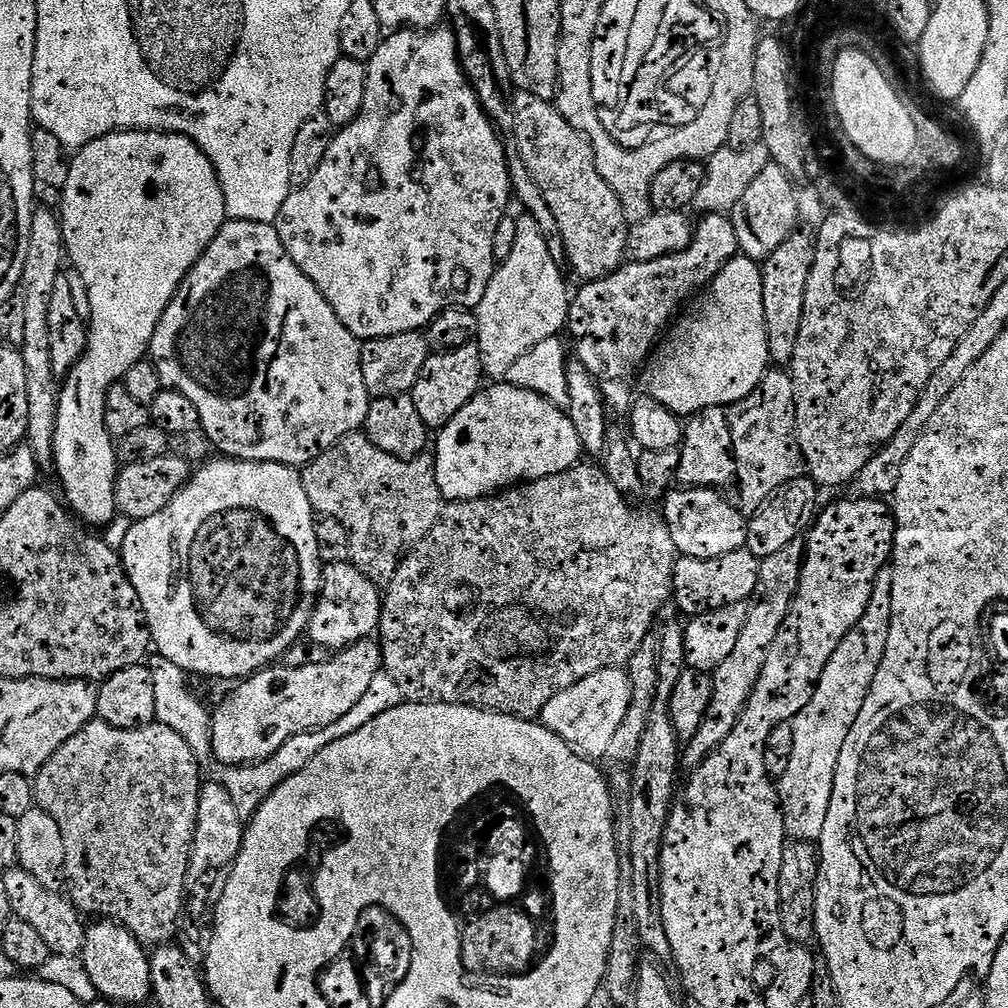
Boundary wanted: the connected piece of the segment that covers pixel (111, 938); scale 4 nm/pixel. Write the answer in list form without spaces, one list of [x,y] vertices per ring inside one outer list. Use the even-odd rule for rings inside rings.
[[[96,922],[86,932],[84,968],[92,975],[92,984],[109,1000],[140,1000],[152,992],[152,961],[145,945],[129,928],[115,922]],[[145,952],[145,953],[144,953]]]

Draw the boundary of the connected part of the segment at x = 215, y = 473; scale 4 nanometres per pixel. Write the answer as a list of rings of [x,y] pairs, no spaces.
[[[216,459],[220,460],[195,469],[172,503],[158,514],[135,521],[118,555],[136,591],[155,651],[186,673],[239,682],[279,661],[276,659],[302,636],[305,621],[292,620],[300,584],[315,589],[322,580],[322,563],[316,541],[317,517],[295,467]]]

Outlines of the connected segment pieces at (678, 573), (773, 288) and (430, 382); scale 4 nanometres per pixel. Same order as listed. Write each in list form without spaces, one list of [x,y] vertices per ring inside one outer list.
[[[741,550],[734,554],[722,554],[722,558],[708,557],[707,560],[702,558],[690,558],[689,556],[680,556],[677,559],[677,564],[674,563],[670,568],[670,596],[676,604],[685,612],[685,617],[691,618],[701,616],[707,612],[713,612],[719,608],[730,608],[740,606],[751,601],[752,594],[756,589],[758,582],[758,570],[760,569],[760,560],[747,550]]]
[[[797,230],[763,261],[762,274],[762,310],[766,334],[768,335],[768,354],[777,365],[791,365],[792,355],[796,349],[798,333],[802,328],[804,310],[804,293],[809,291],[808,276],[812,273],[813,264],[817,263],[816,242],[813,233]]]
[[[475,343],[462,346],[458,350],[429,355],[410,393],[416,417],[430,430],[443,428],[452,421],[454,414],[458,414],[458,410],[462,410],[462,406],[466,406],[481,391],[480,376],[484,375],[485,370],[480,365],[480,349]]]

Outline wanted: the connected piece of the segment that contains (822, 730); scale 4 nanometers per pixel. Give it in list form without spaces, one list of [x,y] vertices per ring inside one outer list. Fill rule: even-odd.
[[[838,646],[838,650],[834,650],[834,654],[830,654],[830,662],[826,662],[826,670],[822,670],[822,676],[816,683],[816,689],[810,702],[790,722],[792,753],[788,756],[784,777],[778,780],[778,799],[784,814],[784,827],[791,839],[793,836],[796,840],[815,841],[819,837],[830,806],[834,774],[838,766],[838,754],[842,754],[842,746],[862,710],[864,699],[868,697],[872,679],[883,657],[880,648],[841,648]]]

